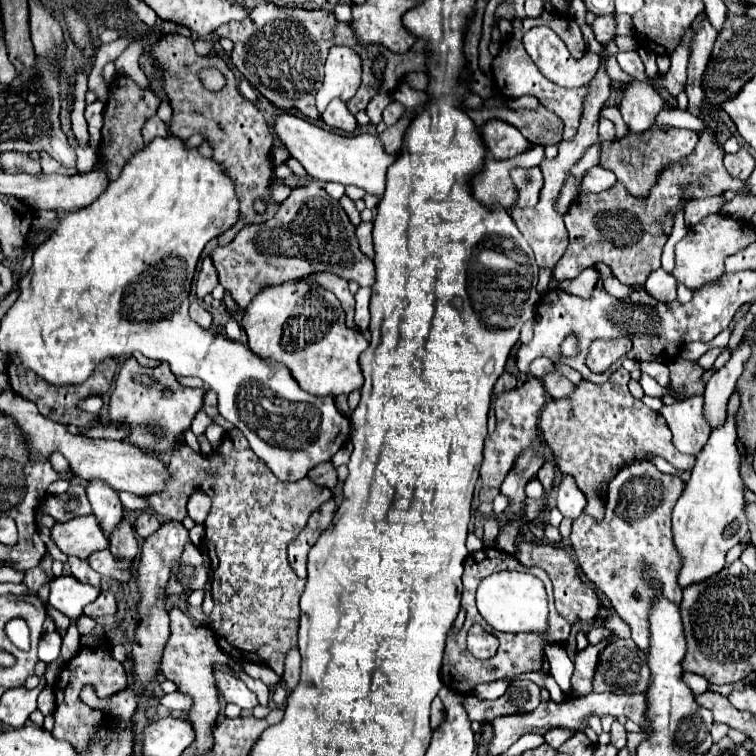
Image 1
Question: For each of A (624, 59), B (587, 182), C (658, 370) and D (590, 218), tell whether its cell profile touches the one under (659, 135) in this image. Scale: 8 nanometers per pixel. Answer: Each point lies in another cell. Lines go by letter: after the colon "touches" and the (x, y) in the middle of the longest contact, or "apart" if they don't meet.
A: apart
B: touches (609, 170)
C: apart
D: touches (660, 174)

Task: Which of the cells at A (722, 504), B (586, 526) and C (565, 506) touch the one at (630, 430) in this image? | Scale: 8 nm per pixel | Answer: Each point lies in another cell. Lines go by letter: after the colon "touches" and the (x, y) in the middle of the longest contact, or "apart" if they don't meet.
A: touches (694, 462)
B: touches (626, 466)
C: touches (579, 488)

